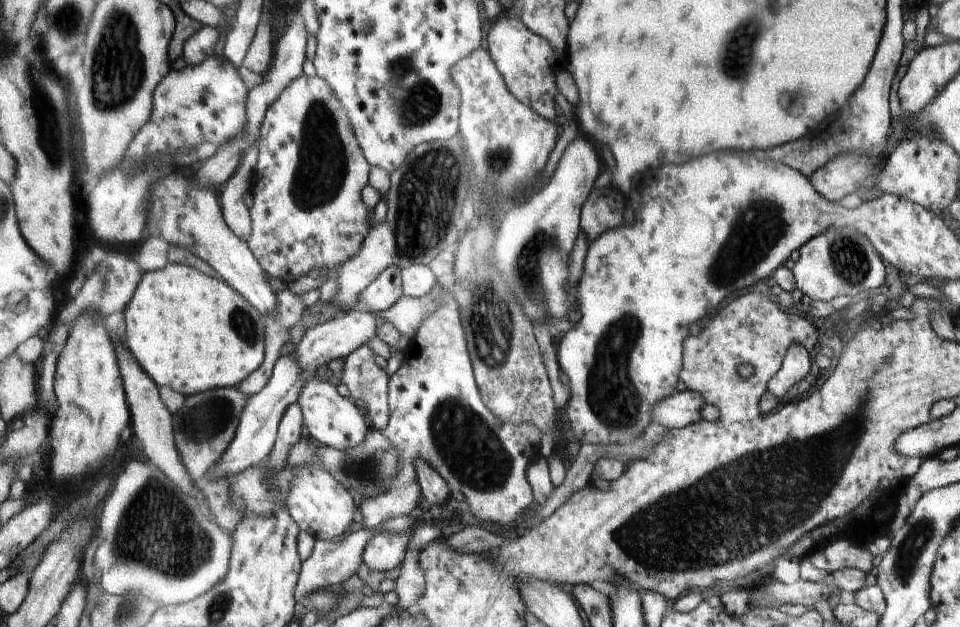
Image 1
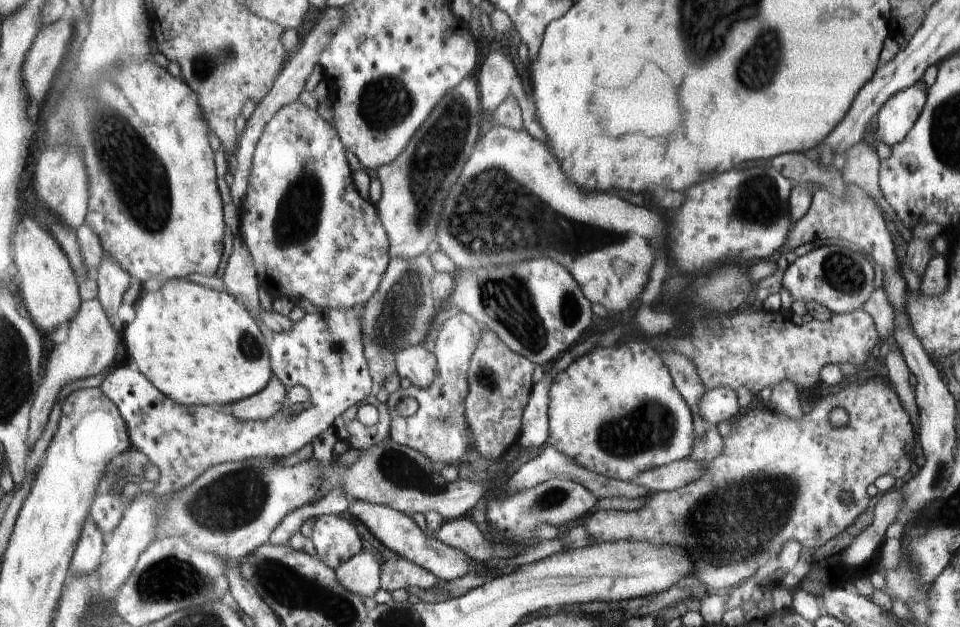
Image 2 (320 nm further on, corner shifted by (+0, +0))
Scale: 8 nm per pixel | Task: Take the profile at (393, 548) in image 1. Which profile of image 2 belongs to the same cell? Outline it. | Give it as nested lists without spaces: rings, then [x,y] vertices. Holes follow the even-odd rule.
[[[359,554],[343,562],[335,570],[336,578],[362,600],[374,596],[380,589],[379,574],[382,570],[378,555]]]

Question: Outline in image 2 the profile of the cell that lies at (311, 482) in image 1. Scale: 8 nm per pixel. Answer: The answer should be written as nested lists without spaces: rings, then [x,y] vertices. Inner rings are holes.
[[[342,515],[319,516],[312,532],[316,556],[332,570],[362,552],[360,536],[350,520]]]

